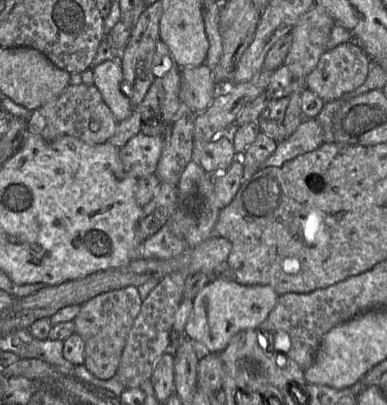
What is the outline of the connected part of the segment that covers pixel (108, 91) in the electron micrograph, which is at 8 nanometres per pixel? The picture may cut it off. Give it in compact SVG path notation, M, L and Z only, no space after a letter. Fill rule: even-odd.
M120 58L107 60L92 69L95 86L117 122L131 116L134 106L122 90L123 69Z

